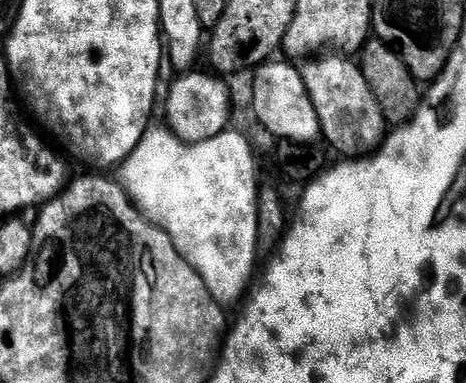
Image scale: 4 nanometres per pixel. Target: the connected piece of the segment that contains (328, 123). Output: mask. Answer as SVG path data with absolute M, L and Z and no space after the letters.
M323 59L305 67L304 79L321 122L323 139L345 157L361 157L380 148L387 135L387 120L360 66L349 59Z

